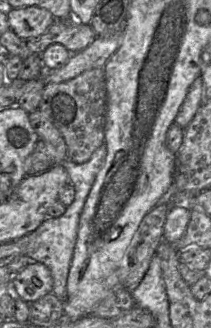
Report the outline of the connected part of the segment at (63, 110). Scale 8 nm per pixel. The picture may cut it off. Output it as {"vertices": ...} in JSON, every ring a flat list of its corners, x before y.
{"vertices":[[94,68,71,80,45,85,39,110,63,136,68,159,76,164,87,162,105,142,107,91,104,69]]}

